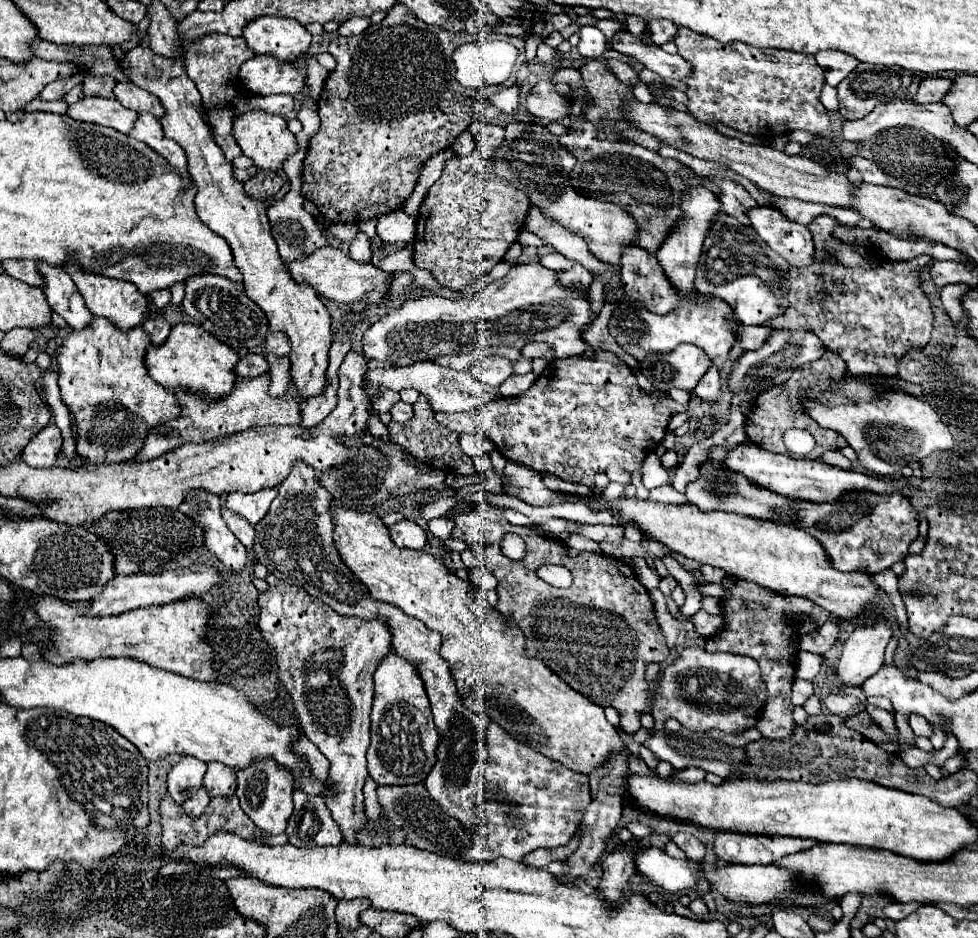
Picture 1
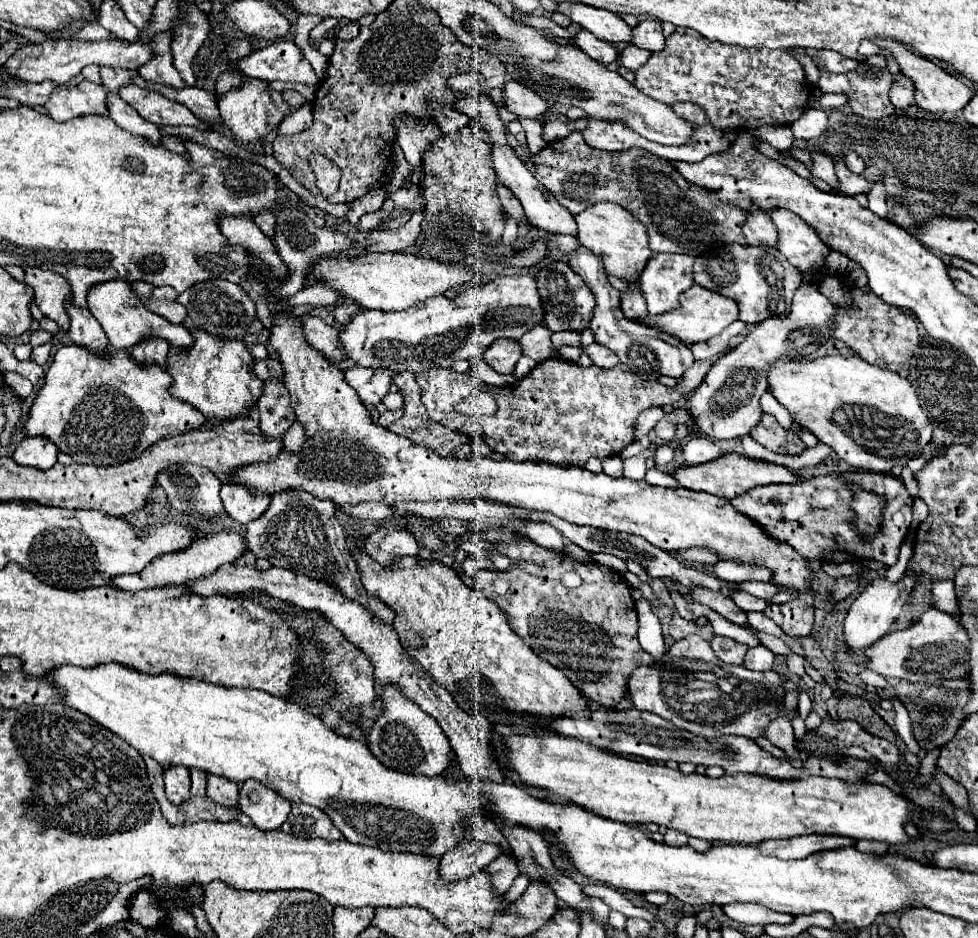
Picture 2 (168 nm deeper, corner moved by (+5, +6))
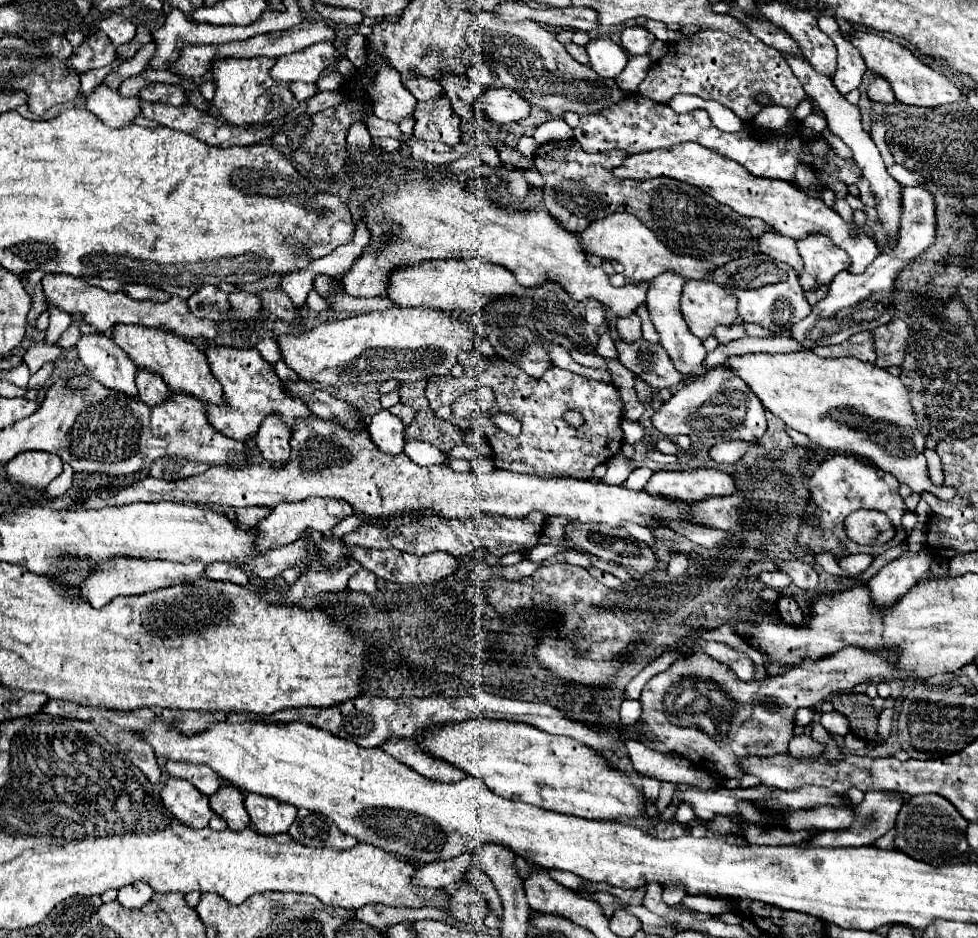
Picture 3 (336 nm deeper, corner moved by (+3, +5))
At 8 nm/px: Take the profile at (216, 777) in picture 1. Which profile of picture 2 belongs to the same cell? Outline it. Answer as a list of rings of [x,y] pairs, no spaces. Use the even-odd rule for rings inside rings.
[[[208,774],[208,790],[206,796],[226,808],[236,808],[238,806],[238,790],[240,786],[228,778],[220,778],[220,776],[212,776]]]

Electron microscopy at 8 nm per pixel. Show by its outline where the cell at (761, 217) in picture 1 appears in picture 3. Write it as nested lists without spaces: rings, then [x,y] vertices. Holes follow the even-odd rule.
[[[810,233],[808,237],[798,239],[798,249],[804,261],[804,269],[800,271],[800,285],[804,289],[830,283],[842,269],[846,269],[848,255],[822,233]]]

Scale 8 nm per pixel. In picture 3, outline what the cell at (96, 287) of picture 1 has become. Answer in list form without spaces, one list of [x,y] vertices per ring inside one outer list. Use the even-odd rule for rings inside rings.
[[[114,325],[112,327],[112,341],[118,343],[118,347],[122,347],[128,353],[128,357],[136,363],[136,367],[160,373],[164,377],[164,381],[168,383],[170,391],[184,391],[188,395],[194,395],[200,401],[224,405],[222,387],[214,379],[204,351],[200,351],[194,343],[182,339],[174,331],[168,331],[168,329],[164,331],[164,327]]]

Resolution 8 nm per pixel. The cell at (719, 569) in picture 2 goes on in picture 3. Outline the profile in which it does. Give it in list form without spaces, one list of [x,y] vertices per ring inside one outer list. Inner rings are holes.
[[[764,571],[764,573],[760,573],[758,575],[760,577],[760,581],[764,583],[764,585],[768,585],[768,587],[772,587],[772,589],[784,589],[784,587],[788,587],[792,581],[790,581],[790,577],[788,575],[784,575],[784,573],[780,573],[780,571]]]

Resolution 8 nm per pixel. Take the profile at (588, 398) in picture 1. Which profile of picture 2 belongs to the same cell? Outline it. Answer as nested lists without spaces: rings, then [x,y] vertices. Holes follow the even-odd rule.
[[[560,358],[536,364],[512,386],[483,388],[492,392],[498,402],[498,410],[492,416],[472,416],[466,410],[470,394],[481,390],[481,381],[469,373],[432,368],[418,374],[416,382],[422,390],[422,404],[434,422],[464,432],[472,440],[484,440],[492,452],[514,462],[552,462],[580,468],[590,458],[620,454],[634,440],[634,422],[640,412],[652,406],[680,404],[684,398],[680,386],[666,388],[658,380],[644,380],[624,364],[610,370],[598,366],[582,368]],[[430,384],[438,386],[430,388]],[[608,438],[620,438],[620,442]]]

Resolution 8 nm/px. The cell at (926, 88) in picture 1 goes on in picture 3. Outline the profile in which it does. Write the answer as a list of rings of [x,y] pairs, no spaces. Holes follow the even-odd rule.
[[[876,77],[876,81],[868,87],[868,97],[880,105],[894,105],[896,103],[894,91],[884,77]]]

